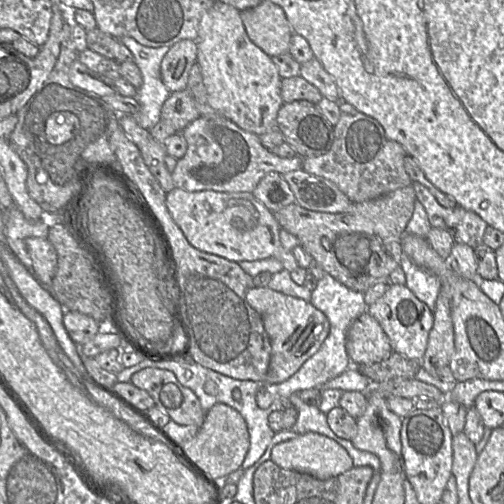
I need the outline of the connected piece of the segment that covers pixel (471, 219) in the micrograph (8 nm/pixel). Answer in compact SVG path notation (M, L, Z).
M412 182L416 200L420 202L433 228L447 231L455 243L467 244L473 249L483 244L483 235L487 223L476 213L461 206L445 208L439 204L433 194L423 185Z

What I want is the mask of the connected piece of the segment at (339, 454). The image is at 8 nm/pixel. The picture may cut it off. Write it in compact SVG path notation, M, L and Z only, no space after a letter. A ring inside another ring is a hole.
M308 432L296 438L277 444L271 452L270 459L283 469L312 475L320 480L341 475L354 467L347 450L335 440L324 435Z

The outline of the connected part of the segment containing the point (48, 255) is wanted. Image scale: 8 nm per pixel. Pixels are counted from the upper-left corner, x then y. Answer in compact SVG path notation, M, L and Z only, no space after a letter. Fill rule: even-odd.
M28 237L26 250L32 259L32 272L43 286L49 286L57 265L57 253L47 238Z

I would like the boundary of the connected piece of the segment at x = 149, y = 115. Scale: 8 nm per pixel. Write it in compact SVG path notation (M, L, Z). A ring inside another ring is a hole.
M123 37L121 42L132 52L134 63L142 75L142 85L135 96L140 109L132 117L149 131L160 121L162 106L171 94L161 79L161 62L170 47L143 46L131 37Z

